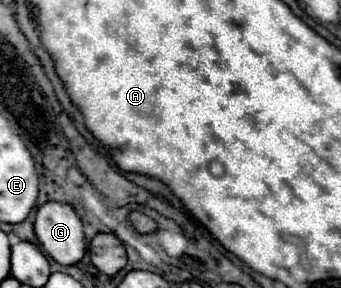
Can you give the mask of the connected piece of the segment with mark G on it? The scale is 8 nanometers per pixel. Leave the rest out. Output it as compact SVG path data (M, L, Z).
M43 203L35 215L35 235L41 247L61 265L73 265L85 255L81 219L67 203Z

